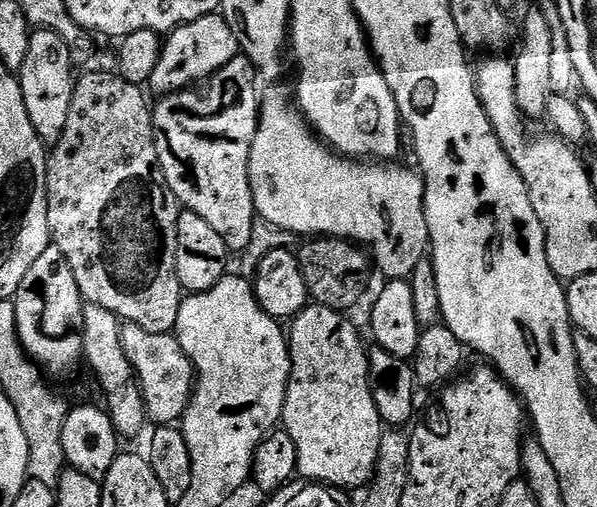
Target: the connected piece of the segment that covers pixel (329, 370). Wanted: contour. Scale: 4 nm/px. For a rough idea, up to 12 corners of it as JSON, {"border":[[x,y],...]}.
{"border":[[342,311],[290,321],[282,427],[298,475],[375,474],[368,345]]}

